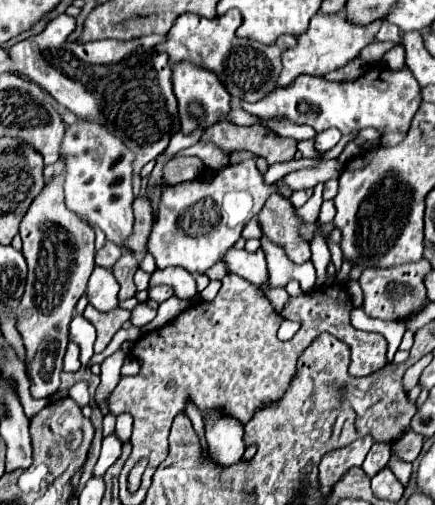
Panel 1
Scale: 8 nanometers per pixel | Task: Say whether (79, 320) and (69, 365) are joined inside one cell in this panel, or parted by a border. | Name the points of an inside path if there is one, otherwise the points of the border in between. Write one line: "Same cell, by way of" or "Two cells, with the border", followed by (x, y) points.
Two cells, with the border (69, 340), (72, 340), (74, 343), (77, 343), (77, 346), (79, 346), (79, 358), (83, 366)

